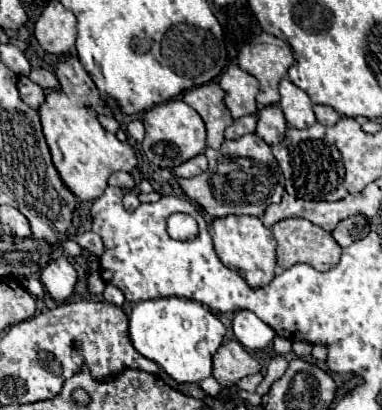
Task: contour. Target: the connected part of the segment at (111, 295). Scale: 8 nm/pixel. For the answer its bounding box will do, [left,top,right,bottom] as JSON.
[103,285,125,305]

